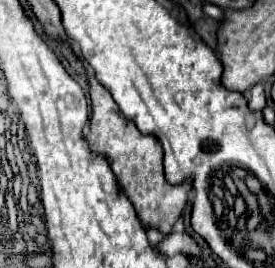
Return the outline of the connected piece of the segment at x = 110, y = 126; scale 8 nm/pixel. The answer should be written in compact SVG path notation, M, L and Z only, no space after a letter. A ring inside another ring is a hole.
M89 71L89 85L91 85L91 107L93 107L89 119L89 133L85 135L89 149L97 155L105 155L107 163L113 169L113 175L121 185L121 191L133 203L143 227L157 229L163 235L167 235L169 231L173 231L173 225L187 203L191 185L167 183L163 175L163 151L159 141L155 137L143 137L135 125L125 125L127 123L125 115L119 115L117 103L111 99L109 91L95 79L93 71Z

